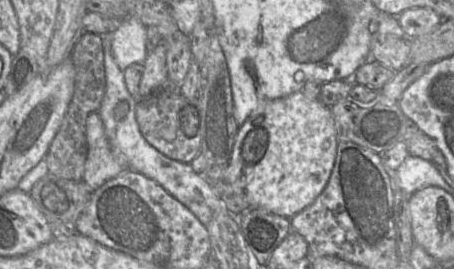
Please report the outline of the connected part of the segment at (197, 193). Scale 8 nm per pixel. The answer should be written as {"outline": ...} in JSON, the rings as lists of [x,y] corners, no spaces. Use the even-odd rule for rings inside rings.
{"outline":[[[104,33],[100,35],[103,42],[104,49],[104,67],[106,76],[106,90],[101,106],[98,110],[98,114],[101,117],[106,135],[109,139],[110,145],[121,160],[127,165],[129,170],[139,172],[156,182],[158,182],[164,189],[166,189],[171,195],[184,204],[205,226],[213,218],[213,215],[227,214],[228,210],[225,202],[217,195],[208,180],[204,175],[196,173],[191,164],[183,163],[167,157],[154,148],[142,135],[139,125],[136,120],[136,104],[137,99],[132,97],[125,84],[124,73],[115,63],[112,50],[111,50],[111,36],[112,33]]]}

